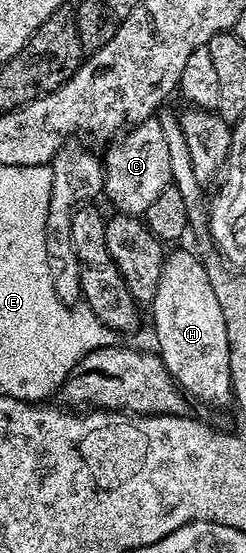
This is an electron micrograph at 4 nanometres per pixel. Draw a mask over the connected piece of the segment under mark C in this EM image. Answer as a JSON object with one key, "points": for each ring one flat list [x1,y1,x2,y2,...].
{"points":[[156,116,131,127,127,134,121,135,108,146,111,147,107,156,104,156,106,174,103,193,118,208,116,210,119,213,139,217,145,215,162,190,171,185,170,155]]}

